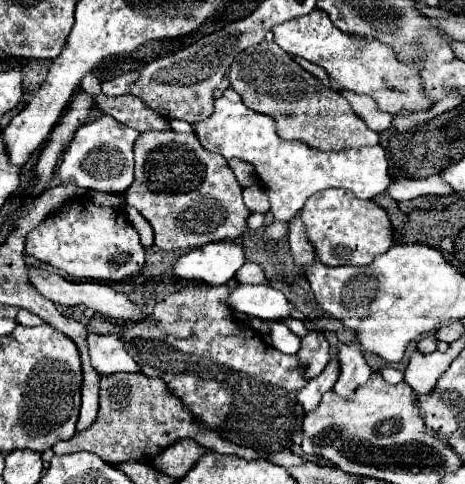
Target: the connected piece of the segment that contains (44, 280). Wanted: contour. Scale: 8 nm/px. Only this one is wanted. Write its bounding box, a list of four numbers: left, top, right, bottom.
[29,267,145,323]

